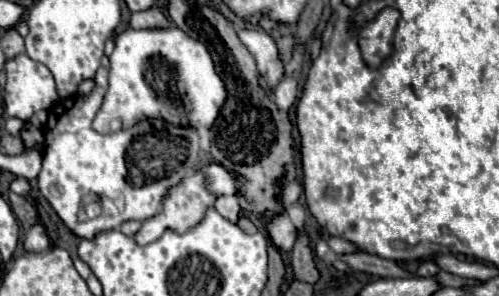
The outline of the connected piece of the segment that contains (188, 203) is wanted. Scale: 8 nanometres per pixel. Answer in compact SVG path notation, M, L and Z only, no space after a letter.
M195 172L189 180L183 180L169 196L163 200L163 208L153 218L145 220L133 240L157 240L167 228L175 232L185 232L193 224L197 224L205 210L213 206L213 194L205 188L205 174Z

